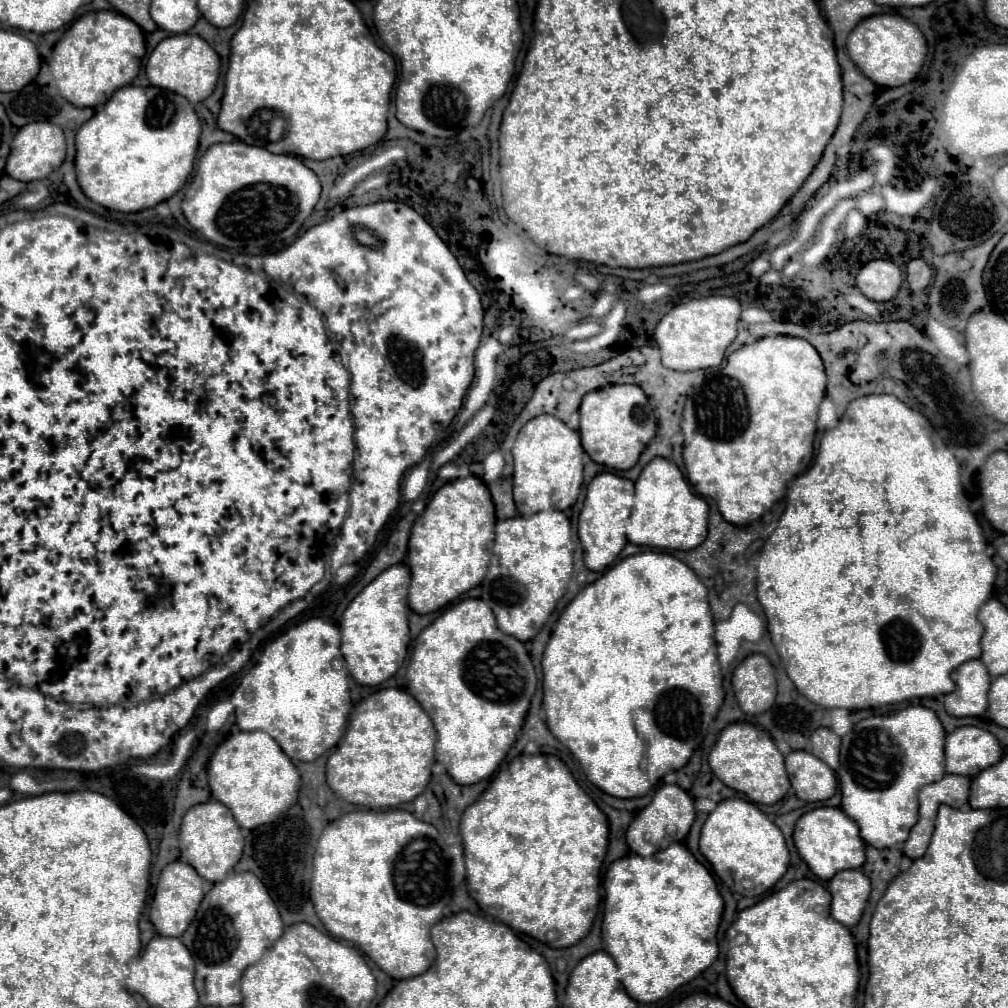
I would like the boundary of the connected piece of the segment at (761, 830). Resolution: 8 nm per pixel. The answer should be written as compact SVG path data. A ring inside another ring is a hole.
M740 798L722 800L702 826L699 850L712 866L715 876L730 890L746 897L761 897L786 874L790 853L776 824L752 802ZM750 882L750 884L748 884Z

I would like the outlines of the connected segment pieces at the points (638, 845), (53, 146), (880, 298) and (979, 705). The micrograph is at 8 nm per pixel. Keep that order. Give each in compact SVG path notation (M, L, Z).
M662 784L652 802L640 810L626 832L626 842L632 852L640 856L652 856L664 848L668 848L674 842L682 842L688 836L688 830L696 818L694 800L688 796L686 790L682 790L678 784Z
M39 120L30 122L18 130L11 145L10 156L6 157L3 175L12 176L14 180L22 182L32 182L32 180L42 180L56 168L66 158L66 142L60 126L52 124L49 120Z
M870 260L856 276L856 286L864 296L876 302L888 302L898 294L902 274L890 260Z
M968 660L952 672L956 690L944 696L944 708L950 716L982 716L988 708L990 674L980 660Z

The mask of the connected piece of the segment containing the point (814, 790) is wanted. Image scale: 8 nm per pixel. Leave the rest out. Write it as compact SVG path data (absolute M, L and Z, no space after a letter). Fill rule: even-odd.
M796 750L786 756L786 770L790 776L792 793L804 802L822 802L834 796L836 776L814 754Z

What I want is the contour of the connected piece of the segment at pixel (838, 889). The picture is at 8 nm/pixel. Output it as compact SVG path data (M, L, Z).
M842 870L828 882L832 894L832 918L844 926L858 924L870 896L870 880L860 870Z

